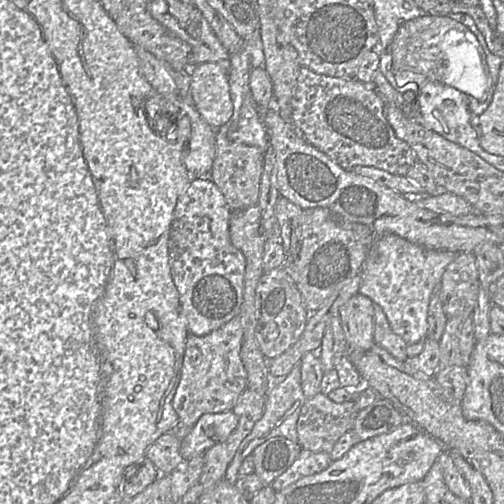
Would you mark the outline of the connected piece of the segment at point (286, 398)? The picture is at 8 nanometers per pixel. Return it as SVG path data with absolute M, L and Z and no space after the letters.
M297 364L292 371L283 379L273 379L273 386L266 397L266 407L263 416L255 424L251 433L240 444L232 462L227 468L225 480L234 485L239 478L239 469L244 459L252 454L254 450L273 437L285 437L288 440L298 443L297 421L300 411L307 398L305 397L301 386L301 370Z

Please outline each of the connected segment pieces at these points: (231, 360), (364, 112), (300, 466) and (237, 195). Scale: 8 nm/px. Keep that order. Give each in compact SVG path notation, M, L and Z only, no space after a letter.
M240 313L207 335L188 334L181 378L172 400L178 415L178 421L172 431L181 441L192 431L202 415L232 411L239 396L248 388L247 373L240 356L242 339Z
M301 66L290 101L290 122L308 143L344 169L352 169L356 166L370 166L391 174L406 176L416 161L410 146L396 136L388 122L381 97L370 83L361 82L356 78L324 75Z
M301 449L293 464L271 484L275 492L281 491L299 479L325 470L333 462L329 452Z
M226 127L216 130L216 157L209 177L222 192L232 210L258 204L263 167L264 153L261 149L230 139Z

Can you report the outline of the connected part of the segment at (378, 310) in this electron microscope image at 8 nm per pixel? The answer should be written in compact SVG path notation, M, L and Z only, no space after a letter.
M374 303L373 308L374 341L394 358L399 361L406 361L408 355L406 348L408 344L396 333L393 332L382 308Z

